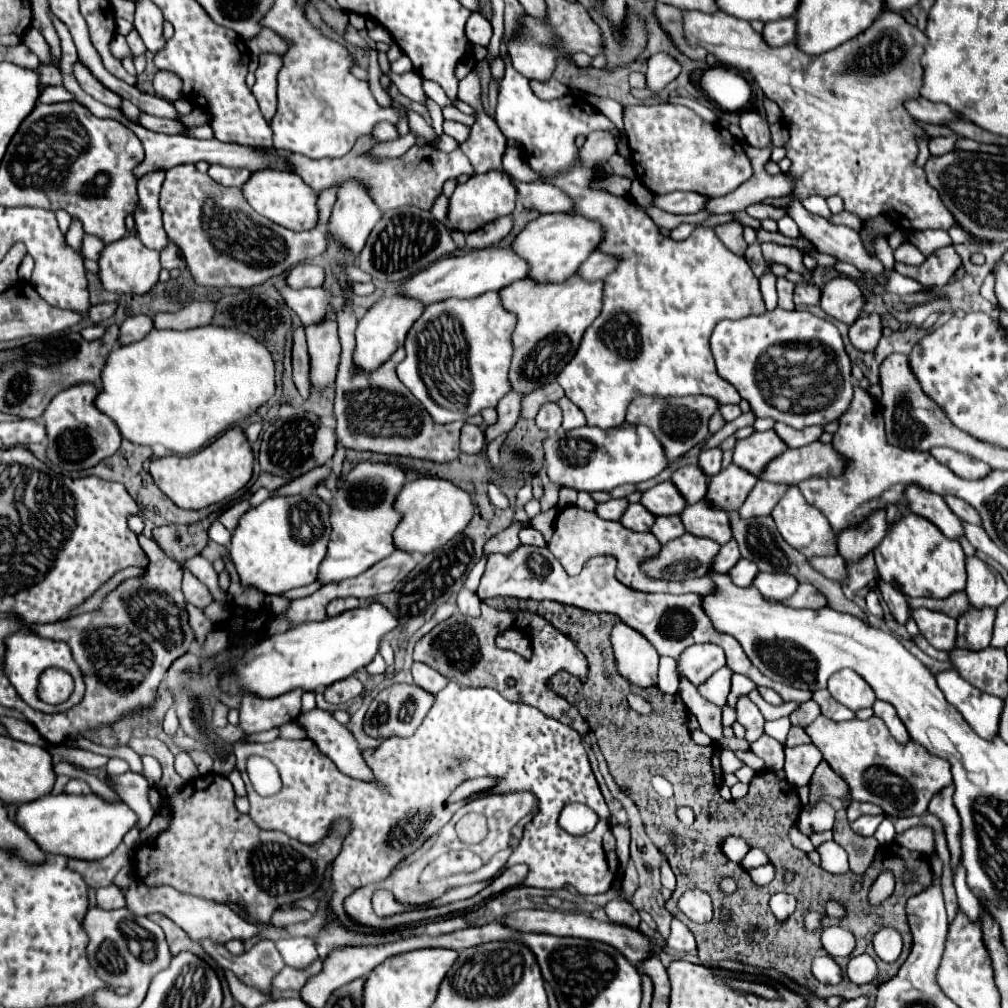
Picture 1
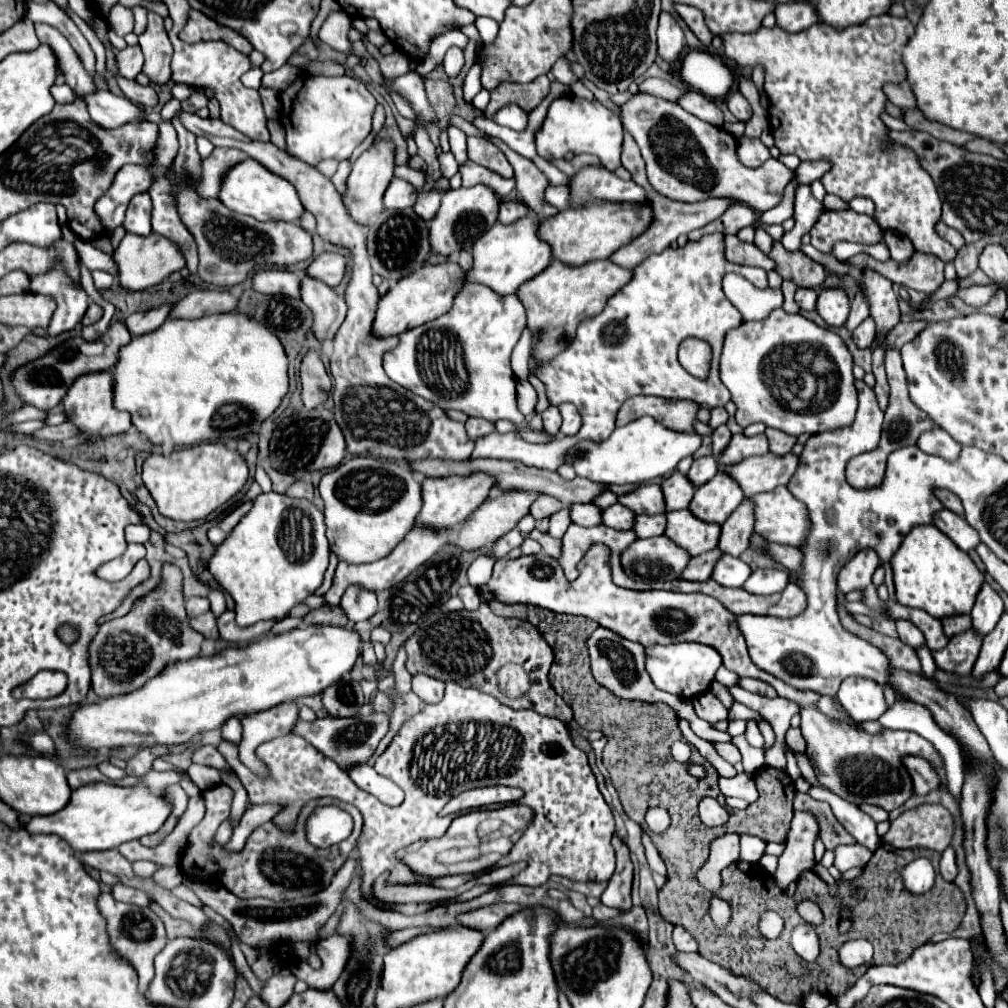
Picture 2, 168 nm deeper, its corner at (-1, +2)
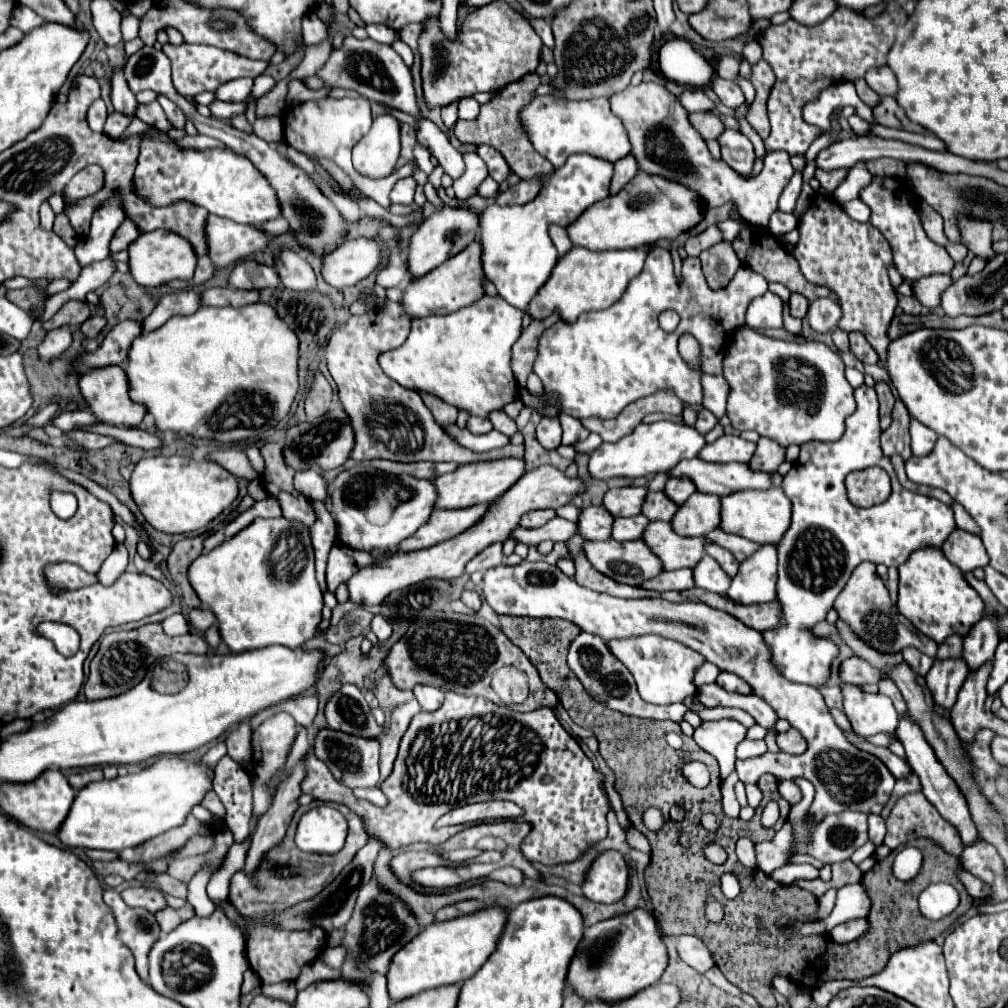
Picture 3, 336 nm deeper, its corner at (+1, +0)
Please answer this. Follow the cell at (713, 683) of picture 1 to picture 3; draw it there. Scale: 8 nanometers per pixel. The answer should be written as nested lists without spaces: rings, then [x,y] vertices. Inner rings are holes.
[[[732,719],[722,721],[706,721],[698,729],[694,729],[694,741],[706,753],[714,755],[720,765],[720,777],[726,779],[734,771],[736,761],[736,745],[744,741],[746,727]]]

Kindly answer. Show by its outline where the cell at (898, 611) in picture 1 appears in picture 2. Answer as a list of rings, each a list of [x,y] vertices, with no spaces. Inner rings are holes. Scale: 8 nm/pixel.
[[[898,619],[896,627],[898,627],[898,635],[900,635],[902,643],[906,643],[906,645],[910,645],[910,647],[914,647],[914,649],[924,643],[924,635],[916,629],[916,625],[914,625],[912,621]]]

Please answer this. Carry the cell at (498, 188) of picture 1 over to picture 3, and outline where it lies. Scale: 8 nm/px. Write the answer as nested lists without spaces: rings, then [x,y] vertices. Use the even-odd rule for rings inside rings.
[[[444,207],[440,211],[434,211],[430,217],[426,217],[420,227],[410,237],[410,249],[408,249],[408,273],[410,277],[424,277],[438,265],[442,265],[446,259],[460,253],[464,247],[468,247],[480,231],[480,217],[470,209],[450,209]]]

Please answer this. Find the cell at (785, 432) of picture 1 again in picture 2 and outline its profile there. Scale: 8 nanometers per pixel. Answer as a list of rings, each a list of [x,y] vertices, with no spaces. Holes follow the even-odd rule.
[[[768,427],[766,437],[770,441],[770,451],[776,455],[786,455],[796,445],[796,437],[790,437],[788,433],[778,433],[778,429]]]

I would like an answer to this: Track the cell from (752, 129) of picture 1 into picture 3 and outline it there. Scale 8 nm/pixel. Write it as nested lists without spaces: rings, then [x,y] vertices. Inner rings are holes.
[[[714,77],[710,85],[712,85],[712,91],[718,95],[722,105],[738,109],[744,103],[744,95],[742,95],[742,91],[740,91],[740,87],[736,83],[728,83],[726,79]]]

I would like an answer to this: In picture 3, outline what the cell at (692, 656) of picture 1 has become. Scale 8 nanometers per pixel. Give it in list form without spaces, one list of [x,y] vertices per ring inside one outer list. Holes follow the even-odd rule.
[[[640,635],[632,639],[610,639],[606,641],[608,649],[612,649],[612,655],[620,659],[632,673],[638,685],[638,693],[648,703],[668,705],[676,701],[684,701],[690,695],[696,695],[696,685],[692,683],[696,667],[704,663],[704,657],[690,647],[676,643],[672,639],[664,639],[658,635]]]

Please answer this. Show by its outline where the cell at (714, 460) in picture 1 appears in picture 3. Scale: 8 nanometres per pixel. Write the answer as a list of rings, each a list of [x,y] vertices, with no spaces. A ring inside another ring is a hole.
[[[668,479],[668,483],[664,485],[664,493],[676,505],[682,505],[694,491],[696,491],[696,487],[692,485],[690,479]]]

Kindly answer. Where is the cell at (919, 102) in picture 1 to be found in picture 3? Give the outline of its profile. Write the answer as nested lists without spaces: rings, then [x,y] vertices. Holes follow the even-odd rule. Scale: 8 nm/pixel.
[[[884,65],[884,67],[872,69],[872,71],[868,71],[868,75],[864,79],[878,95],[892,95],[892,97],[896,95],[898,83],[896,83],[896,77],[892,75],[890,67]]]

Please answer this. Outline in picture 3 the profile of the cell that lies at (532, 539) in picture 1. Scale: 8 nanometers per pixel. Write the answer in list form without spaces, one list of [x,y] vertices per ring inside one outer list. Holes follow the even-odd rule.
[[[492,543],[488,545],[482,553],[478,553],[472,561],[468,561],[464,573],[474,573],[474,571],[488,571],[492,567],[502,565],[502,543]]]

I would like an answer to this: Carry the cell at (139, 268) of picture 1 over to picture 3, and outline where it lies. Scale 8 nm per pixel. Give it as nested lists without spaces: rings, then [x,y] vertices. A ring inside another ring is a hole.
[[[156,229],[152,233],[142,233],[128,247],[128,253],[130,253],[130,273],[136,279],[136,283],[144,285],[144,287],[158,287],[172,279],[188,281],[194,277],[194,271],[196,271],[196,253],[194,253],[192,245],[184,237],[180,237],[172,231]]]

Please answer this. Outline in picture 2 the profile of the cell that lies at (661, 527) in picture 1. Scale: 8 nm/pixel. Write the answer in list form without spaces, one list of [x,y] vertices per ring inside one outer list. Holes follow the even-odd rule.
[[[636,515],[634,531],[636,531],[636,535],[640,539],[664,535],[664,531],[666,531],[666,515],[650,515],[650,517]]]

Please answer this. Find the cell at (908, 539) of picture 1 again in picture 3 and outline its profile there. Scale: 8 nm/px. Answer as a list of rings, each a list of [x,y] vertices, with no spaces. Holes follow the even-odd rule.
[[[926,547],[910,555],[910,559],[898,567],[900,571],[900,593],[898,593],[898,611],[910,619],[910,623],[928,639],[938,645],[944,643],[950,635],[966,637],[970,629],[984,617],[984,601],[980,595],[966,583],[962,571],[948,563],[940,549]]]

